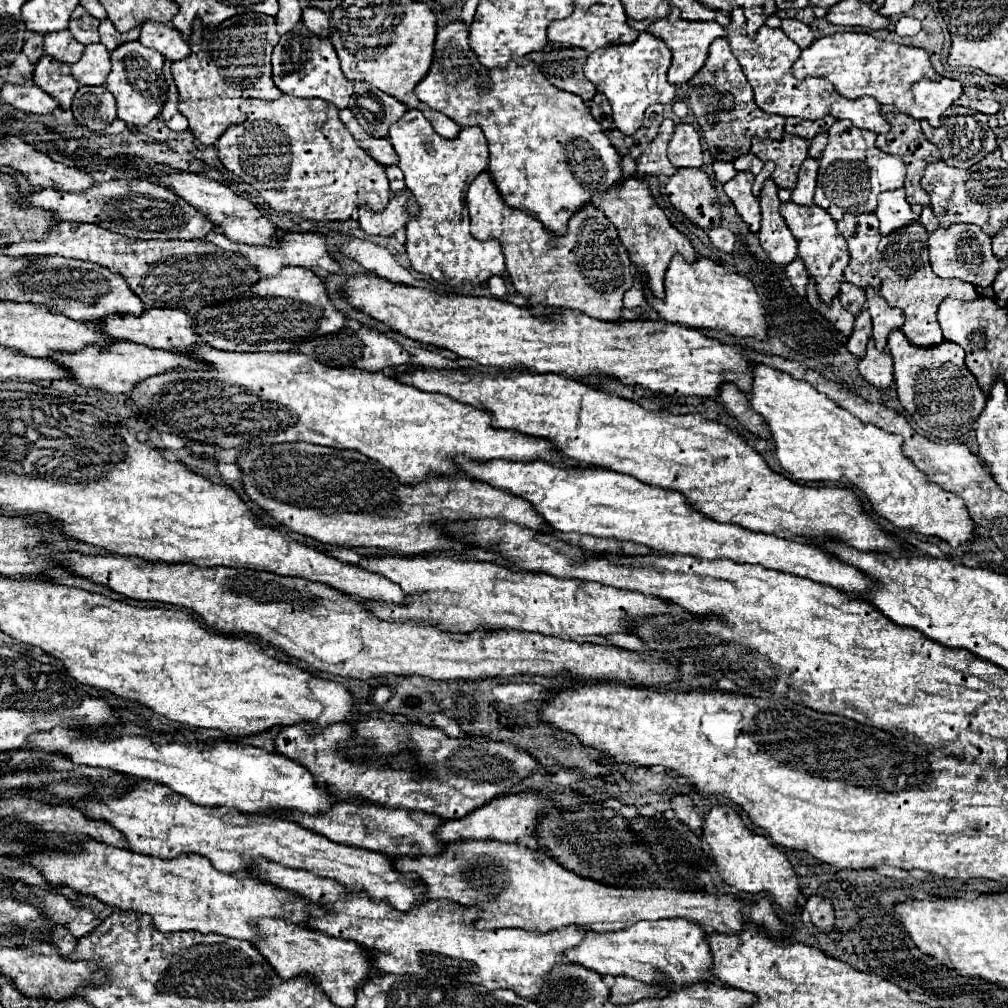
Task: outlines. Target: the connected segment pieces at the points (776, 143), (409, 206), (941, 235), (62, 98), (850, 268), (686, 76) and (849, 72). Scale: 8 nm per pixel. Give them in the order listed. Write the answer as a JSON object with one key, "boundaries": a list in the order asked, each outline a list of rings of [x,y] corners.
{"boundaries":[[[[786,132],[782,140],[754,138],[750,150],[764,162],[766,160],[776,162],[772,180],[776,182],[778,188],[794,188],[800,164],[808,158],[808,140]]],[[[402,190],[394,194],[382,212],[370,212],[368,206],[358,208],[358,222],[366,234],[380,234],[380,236],[392,236],[398,228],[404,228],[406,222],[418,214],[418,202],[414,200],[414,194],[408,190]]],[[[952,224],[950,228],[938,226],[928,236],[932,270],[942,278],[960,278],[974,286],[986,288],[994,282],[994,276],[1000,270],[998,258],[992,254],[990,242],[992,242],[992,238],[986,236],[986,232],[982,232],[982,228],[978,228],[974,224]]],[[[44,54],[42,60],[34,64],[32,80],[44,92],[50,92],[50,96],[60,102],[60,108],[70,108],[78,82],[72,78],[68,64],[58,64],[58,60],[50,60],[50,56]]],[[[850,214],[838,224],[838,232],[846,238],[850,250],[850,264],[844,270],[846,282],[860,288],[872,284],[878,274],[878,242],[882,238],[878,230],[876,214]]],[[[672,14],[664,20],[656,20],[650,26],[650,34],[662,38],[672,52],[672,66],[668,70],[668,82],[682,84],[682,82],[688,82],[702,68],[710,42],[718,36],[726,36],[726,30],[718,22],[688,22],[688,20],[682,20],[678,14]]],[[[842,32],[814,40],[802,50],[792,70],[796,76],[812,74],[828,78],[844,98],[872,96],[880,104],[892,104],[898,112],[918,120],[926,118],[934,126],[944,110],[962,94],[960,80],[940,76],[922,48],[882,42],[866,32]]]]}

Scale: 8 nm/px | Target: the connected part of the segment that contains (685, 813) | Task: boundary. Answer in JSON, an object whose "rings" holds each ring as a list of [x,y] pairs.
{"rings":[[[676,794],[670,798],[670,808],[676,812],[676,816],[684,822],[690,824],[690,828],[694,828],[698,834],[702,832],[702,814],[694,810],[694,804],[690,800],[688,794]]]}

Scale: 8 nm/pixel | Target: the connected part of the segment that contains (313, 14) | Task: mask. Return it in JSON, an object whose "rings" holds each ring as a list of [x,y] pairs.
{"rings":[[[306,6],[304,12],[302,12],[302,20],[310,28],[310,32],[314,32],[318,36],[328,36],[330,34],[330,20],[320,8]]]}

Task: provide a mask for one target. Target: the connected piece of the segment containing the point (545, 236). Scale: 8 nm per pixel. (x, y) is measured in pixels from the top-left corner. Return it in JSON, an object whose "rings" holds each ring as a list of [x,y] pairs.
{"rings":[[[488,172],[478,174],[470,184],[466,206],[470,210],[472,236],[478,240],[500,240],[508,276],[522,296],[532,298],[530,306],[572,308],[598,320],[622,320],[622,296],[632,288],[634,276],[618,230],[614,230],[614,224],[606,220],[600,208],[584,204],[570,218],[568,232],[554,236],[528,212],[508,206]]]}

